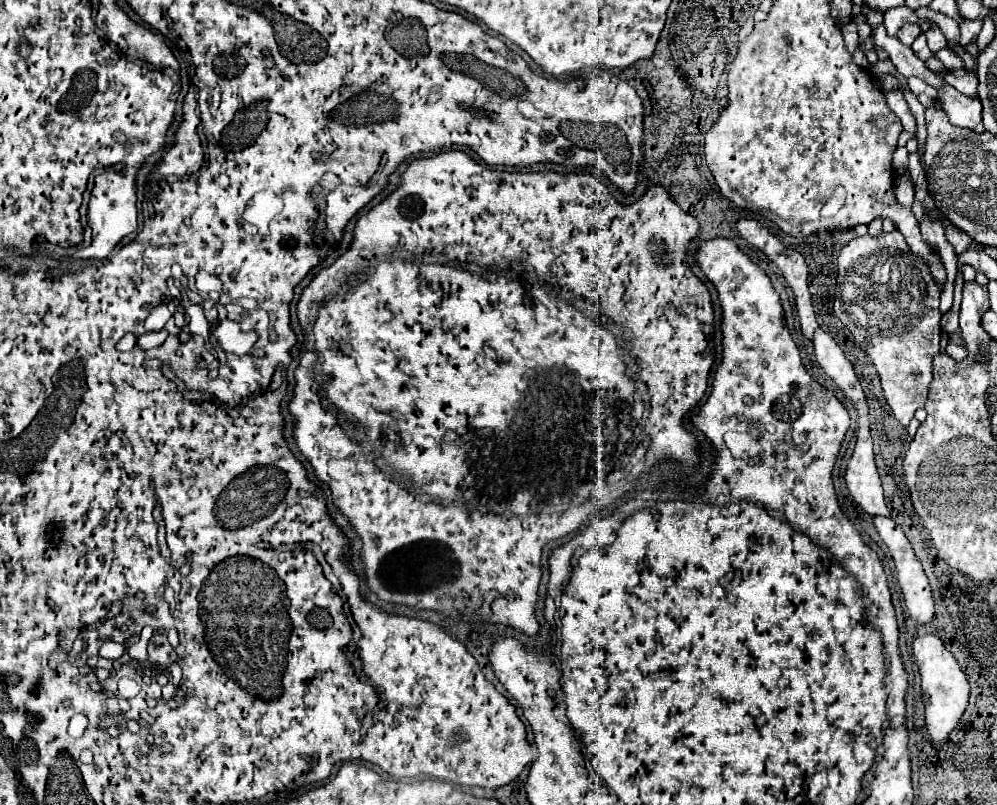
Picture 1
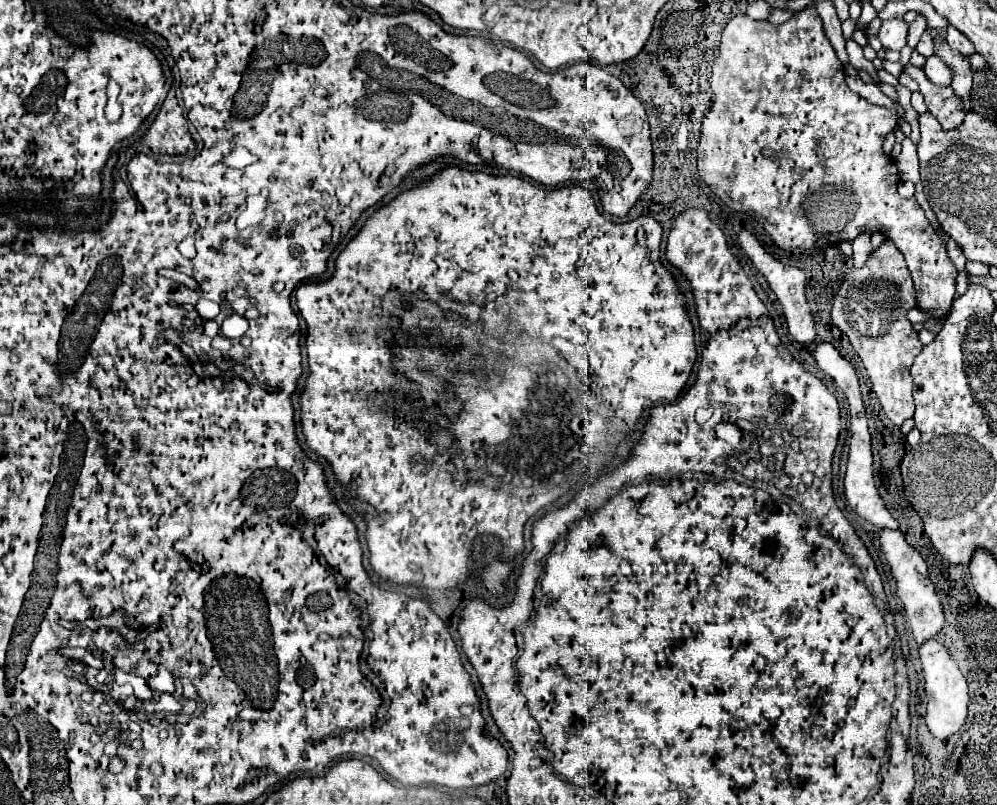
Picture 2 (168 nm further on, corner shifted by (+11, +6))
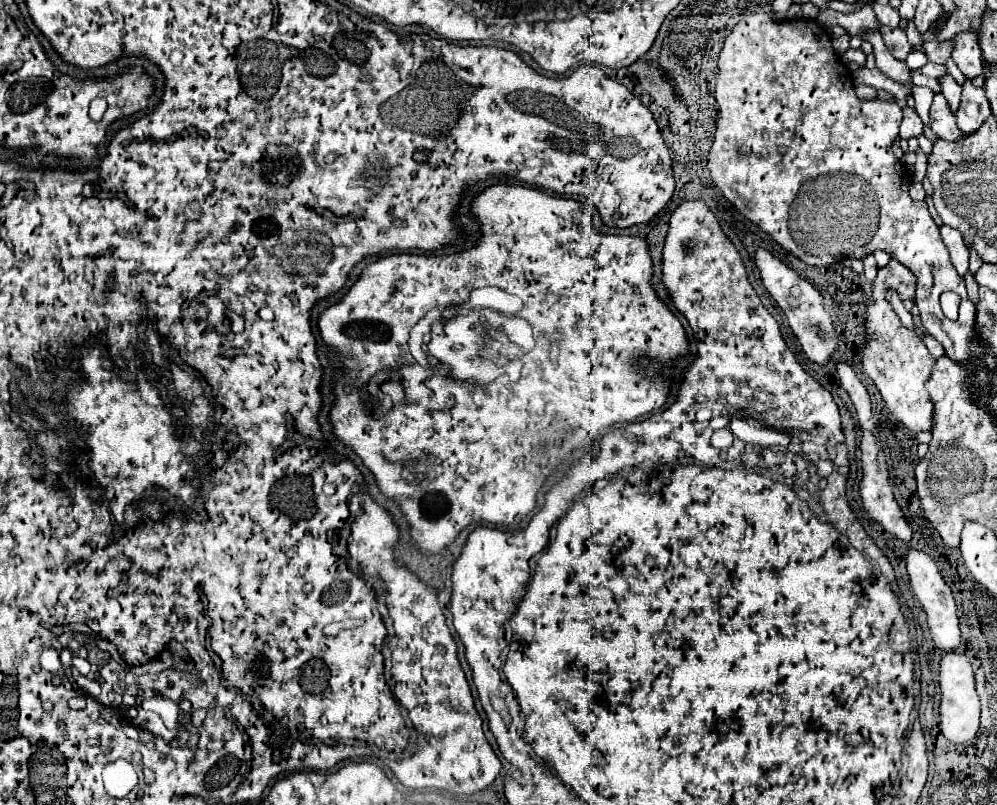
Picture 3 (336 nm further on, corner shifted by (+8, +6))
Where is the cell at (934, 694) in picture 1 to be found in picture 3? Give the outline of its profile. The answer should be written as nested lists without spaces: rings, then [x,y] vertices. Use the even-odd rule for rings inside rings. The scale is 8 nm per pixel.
[[[948,651],[940,659],[940,733],[950,743],[970,743],[980,725],[980,700],[975,689],[974,671],[966,655]]]

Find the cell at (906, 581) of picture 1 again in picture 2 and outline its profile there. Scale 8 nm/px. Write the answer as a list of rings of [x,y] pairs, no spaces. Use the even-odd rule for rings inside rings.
[[[891,529],[881,531],[881,549],[883,549],[885,559],[889,561],[893,577],[897,581],[897,595],[901,597],[901,601],[905,605],[905,617],[907,617],[907,623],[913,631],[915,641],[923,643],[923,641],[935,639],[943,629],[945,615],[943,615],[943,607],[937,597],[937,591],[929,579],[925,559],[905,541],[901,531],[891,531]]]

